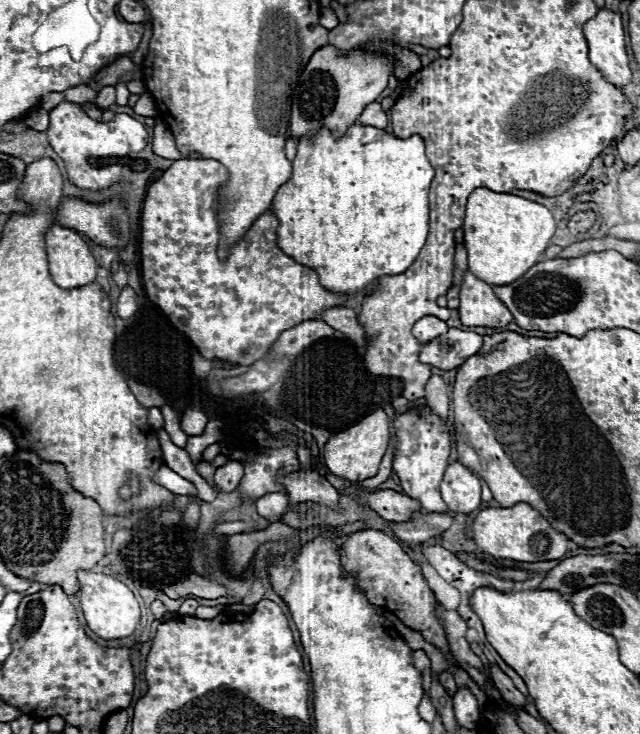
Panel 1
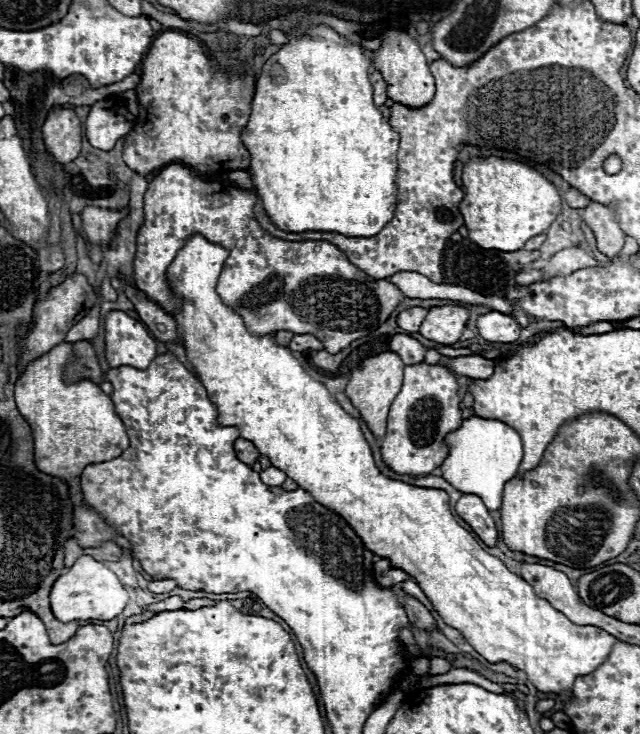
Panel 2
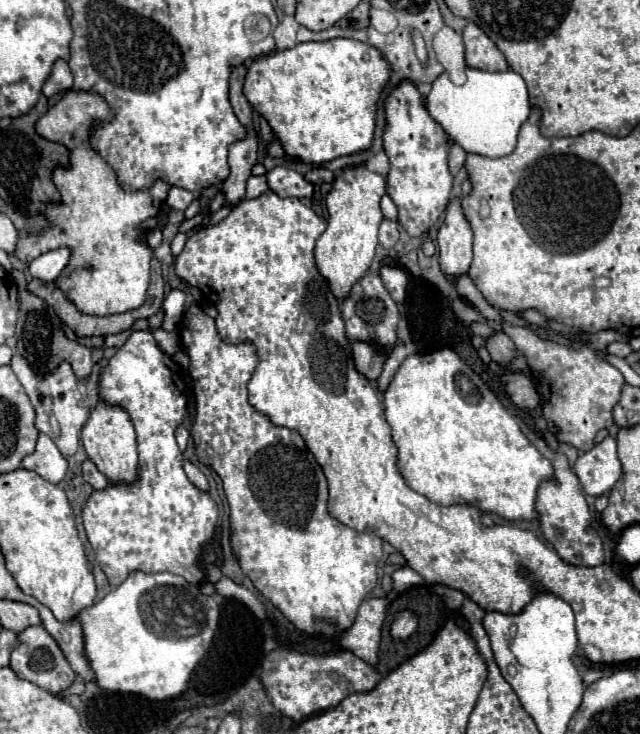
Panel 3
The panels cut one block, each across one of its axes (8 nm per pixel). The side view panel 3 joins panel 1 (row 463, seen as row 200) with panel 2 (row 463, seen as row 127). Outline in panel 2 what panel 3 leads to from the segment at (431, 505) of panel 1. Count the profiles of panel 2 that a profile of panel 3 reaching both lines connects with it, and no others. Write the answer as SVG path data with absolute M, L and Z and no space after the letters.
M420 362L406 366L402 390L390 406L388 428L382 442L382 458L396 474L428 476L428 472L438 468L446 458L446 434L460 428L460 424L462 412L454 372L442 364Z

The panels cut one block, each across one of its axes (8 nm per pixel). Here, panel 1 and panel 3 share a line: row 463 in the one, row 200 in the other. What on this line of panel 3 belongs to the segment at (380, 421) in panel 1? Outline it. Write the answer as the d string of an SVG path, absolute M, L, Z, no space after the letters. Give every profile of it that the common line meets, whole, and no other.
M352 164L352 166L346 166L344 170L340 170L340 174L336 174L336 178L332 182L332 190L326 196L326 206L328 206L330 218L328 218L328 228L316 242L316 266L320 268L320 274L330 282L334 296L338 296L340 300L344 300L344 296L348 296L352 284L356 280L360 280L360 276L364 276L370 268L370 262L374 258L374 250L378 244L378 226L384 218L382 210L380 210L380 198L384 194L386 194L386 178L384 176L368 170L364 164Z

